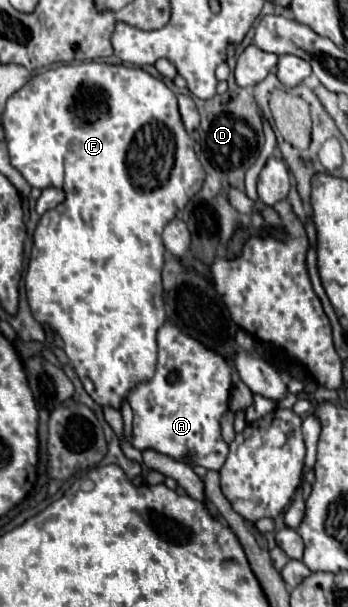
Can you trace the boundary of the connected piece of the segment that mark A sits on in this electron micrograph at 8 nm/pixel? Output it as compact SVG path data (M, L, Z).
M164 323L158 331L158 365L156 375L150 383L142 383L136 389L130 391L130 407L134 411L134 423L132 423L132 445L138 451L154 449L162 455L168 455L170 459L188 463L192 467L202 465L206 469L218 471L226 457L228 457L228 443L220 435L220 417L228 409L228 397L232 389L232 369L220 355L214 351L208 351L206 347L200 347L196 339L188 339L178 327L172 327L172 323Z

